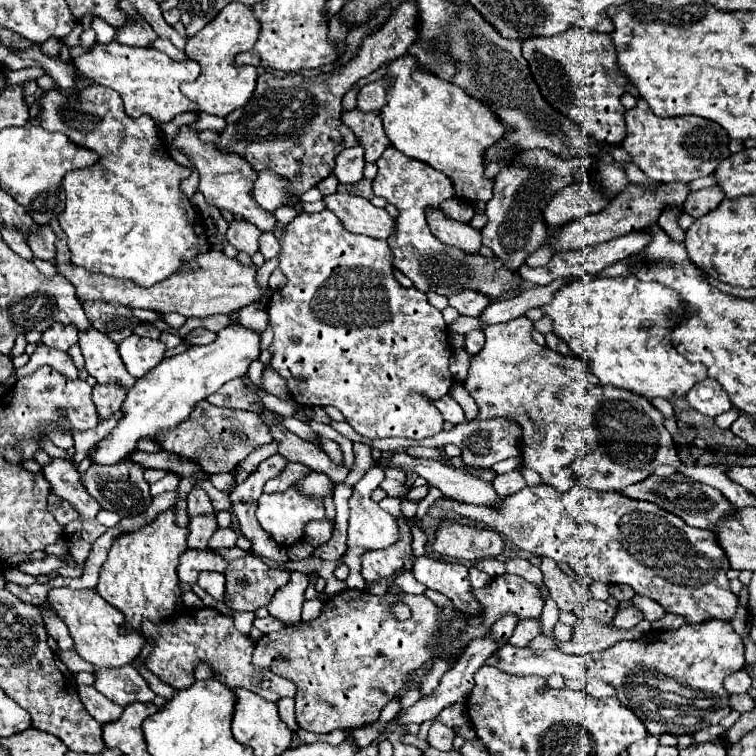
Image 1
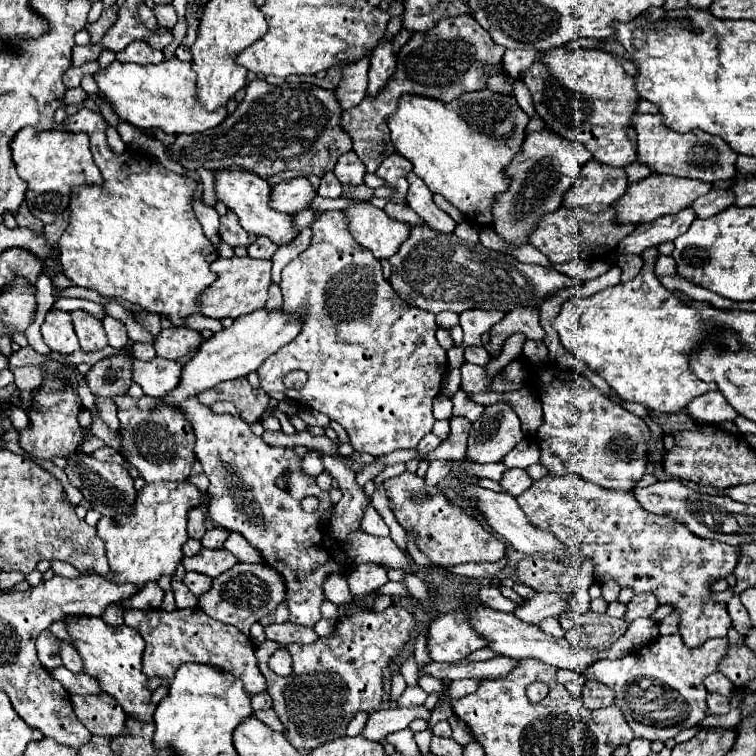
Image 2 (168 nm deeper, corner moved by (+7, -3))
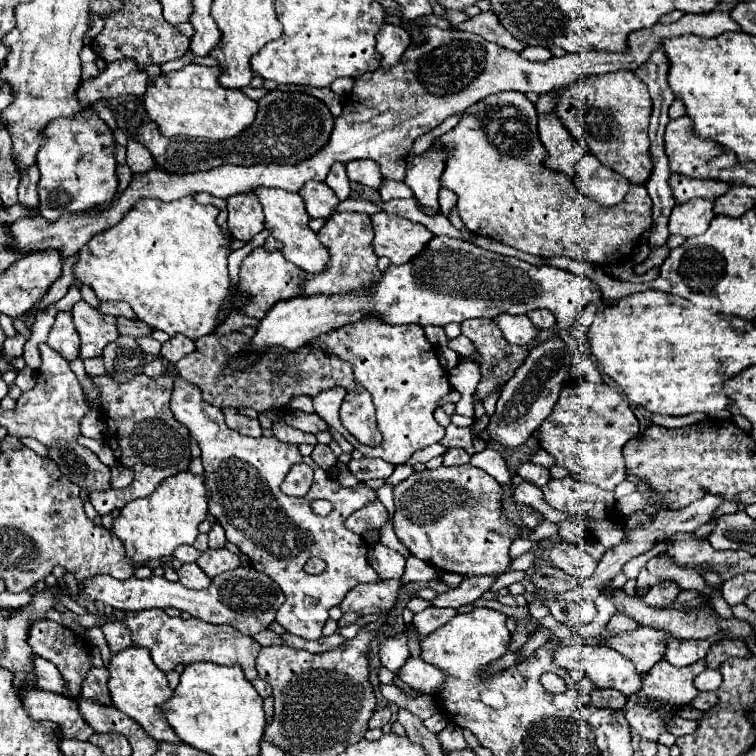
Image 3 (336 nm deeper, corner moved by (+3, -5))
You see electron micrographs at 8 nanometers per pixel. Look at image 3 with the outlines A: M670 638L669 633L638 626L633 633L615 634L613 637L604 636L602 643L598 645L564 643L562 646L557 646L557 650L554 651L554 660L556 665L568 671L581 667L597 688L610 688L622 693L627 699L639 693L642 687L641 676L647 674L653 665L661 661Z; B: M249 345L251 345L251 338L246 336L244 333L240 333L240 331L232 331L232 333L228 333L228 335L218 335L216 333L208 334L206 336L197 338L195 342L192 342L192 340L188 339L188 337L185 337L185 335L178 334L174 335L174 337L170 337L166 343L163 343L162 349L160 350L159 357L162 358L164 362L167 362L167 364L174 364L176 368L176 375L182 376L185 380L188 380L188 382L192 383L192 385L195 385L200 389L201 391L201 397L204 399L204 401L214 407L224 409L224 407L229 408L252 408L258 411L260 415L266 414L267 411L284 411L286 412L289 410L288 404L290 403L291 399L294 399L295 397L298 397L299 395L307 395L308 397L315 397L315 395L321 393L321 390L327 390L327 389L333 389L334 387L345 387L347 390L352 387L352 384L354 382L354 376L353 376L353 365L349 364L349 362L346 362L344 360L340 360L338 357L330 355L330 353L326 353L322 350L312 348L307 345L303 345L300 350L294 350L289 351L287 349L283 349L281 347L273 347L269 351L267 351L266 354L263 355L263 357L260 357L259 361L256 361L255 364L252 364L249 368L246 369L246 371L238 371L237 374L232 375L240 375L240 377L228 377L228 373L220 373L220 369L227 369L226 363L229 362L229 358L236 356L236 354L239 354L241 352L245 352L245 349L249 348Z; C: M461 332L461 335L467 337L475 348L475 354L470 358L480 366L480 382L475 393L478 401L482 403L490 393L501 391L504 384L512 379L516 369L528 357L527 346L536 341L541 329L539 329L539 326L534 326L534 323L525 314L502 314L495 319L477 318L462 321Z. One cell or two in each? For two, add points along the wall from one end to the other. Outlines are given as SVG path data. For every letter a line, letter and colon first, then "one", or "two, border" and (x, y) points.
A: two, border (602, 643), (622, 653), (633, 664), (640, 676)
B: two, border (195, 342), (194, 350), (184, 355), (175, 364)
C: two, border (493, 319), (494, 324), (509, 343), (526, 346)

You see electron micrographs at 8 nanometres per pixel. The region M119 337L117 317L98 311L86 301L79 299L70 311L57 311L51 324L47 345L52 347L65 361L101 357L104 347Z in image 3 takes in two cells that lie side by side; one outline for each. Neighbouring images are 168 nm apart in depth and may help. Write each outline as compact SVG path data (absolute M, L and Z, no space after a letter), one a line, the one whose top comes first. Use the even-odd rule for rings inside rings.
M79 299L70 314L80 337L79 358L101 357L104 347L119 337L117 317L98 311L86 301Z
M57 311L55 321L51 324L47 345L60 354L65 361L72 362L79 357L80 342L70 311Z

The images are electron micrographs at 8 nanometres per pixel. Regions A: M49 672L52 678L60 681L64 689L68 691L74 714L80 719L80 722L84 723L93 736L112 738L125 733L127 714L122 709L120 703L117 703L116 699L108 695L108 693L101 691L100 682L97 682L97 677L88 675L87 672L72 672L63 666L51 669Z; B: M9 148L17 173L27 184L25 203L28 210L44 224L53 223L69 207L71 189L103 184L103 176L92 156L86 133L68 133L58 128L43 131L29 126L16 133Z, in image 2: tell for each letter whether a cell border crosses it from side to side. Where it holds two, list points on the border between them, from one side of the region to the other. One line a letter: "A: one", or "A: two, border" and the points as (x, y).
A: two, border (102, 692), (96, 694), (74, 693), (70, 696)
B: one

